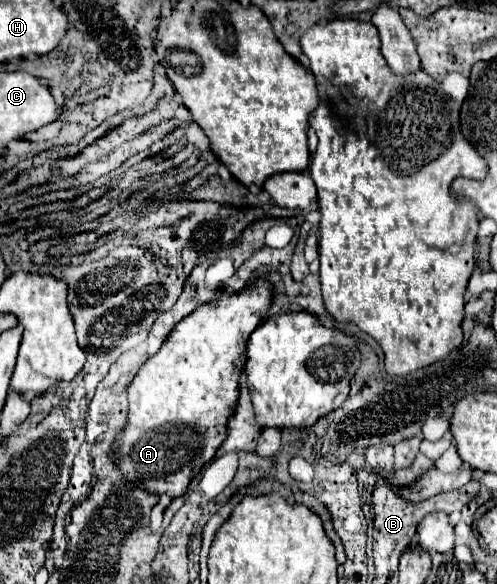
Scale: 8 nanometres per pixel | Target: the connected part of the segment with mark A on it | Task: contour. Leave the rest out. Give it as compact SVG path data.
M257 280L255 284L251 284L249 288L245 288L243 292L237 292L237 294L223 294L221 300L217 302L217 306L211 306L211 304L203 304L201 308L197 308L193 314L189 314L185 320L181 320L181 324L177 324L177 328L173 328L173 332L167 336L165 344L161 346L161 350L157 354L153 354L137 372L137 376L133 378L131 386L129 386L129 414L127 414L127 426L123 432L117 434L117 440L115 440L115 446L113 446L113 460L115 464L121 468L121 474L129 480L129 482L141 482L145 486L145 490L149 494L167 494L169 498L179 498L187 492L187 486L189 482L201 472L201 468L205 464L209 464L213 458L215 458L215 452L219 450L219 446L223 444L223 440L227 438L227 418L233 414L233 408L235 408L235 400L239 398L239 374L241 374L241 368L245 366L245 360L247 360L247 354L245 354L245 346L247 346L247 340L251 336L251 332L261 324L261 318L265 318L267 310L271 306L271 284L265 282L265 280Z

